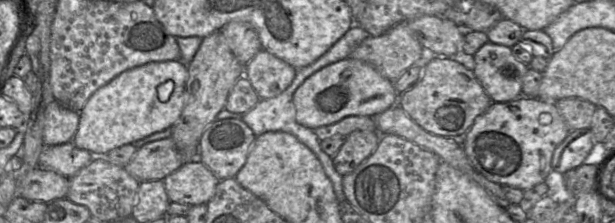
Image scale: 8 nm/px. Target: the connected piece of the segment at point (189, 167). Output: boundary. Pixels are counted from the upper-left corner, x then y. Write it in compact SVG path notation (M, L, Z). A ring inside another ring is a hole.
M196 159L185 162L163 183L170 202L196 206L209 202L219 181L205 164Z

